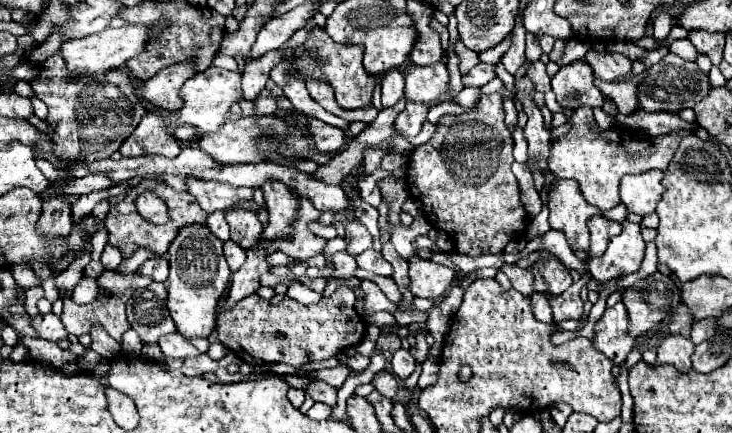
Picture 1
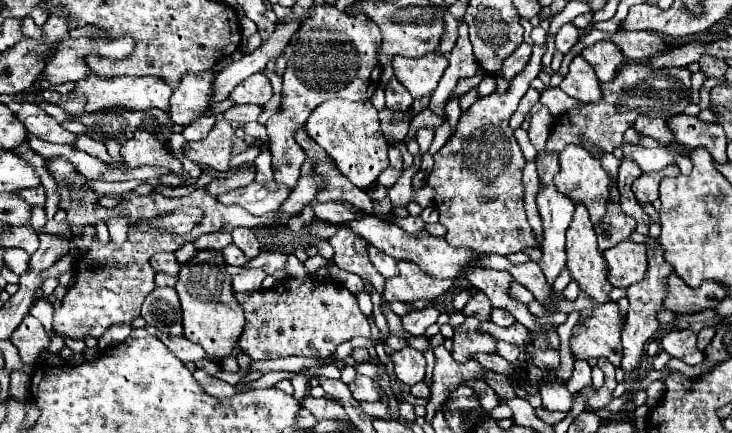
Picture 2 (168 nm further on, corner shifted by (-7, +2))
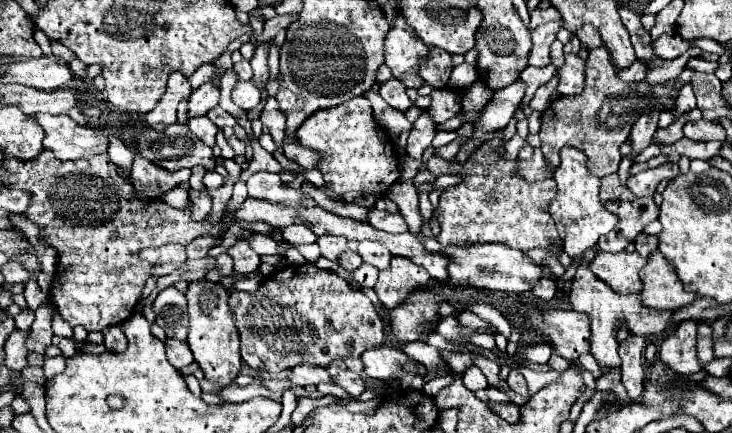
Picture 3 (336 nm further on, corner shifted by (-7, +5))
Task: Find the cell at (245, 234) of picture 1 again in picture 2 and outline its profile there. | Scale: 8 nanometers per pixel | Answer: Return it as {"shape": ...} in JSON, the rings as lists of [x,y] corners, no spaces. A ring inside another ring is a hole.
{"shape":[[[236,228],[232,230],[232,240],[234,244],[244,252],[244,256],[250,260],[260,252],[260,242],[254,234],[254,230],[244,230],[244,228]]]}

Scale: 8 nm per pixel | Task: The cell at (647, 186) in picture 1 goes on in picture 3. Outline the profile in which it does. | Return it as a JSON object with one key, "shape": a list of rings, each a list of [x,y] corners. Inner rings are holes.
{"shape":[[[664,163],[660,167],[654,167],[654,169],[648,169],[648,171],[642,171],[638,175],[632,175],[628,181],[626,181],[626,187],[636,195],[636,197],[652,197],[656,193],[656,187],[660,185],[662,179],[670,179],[674,177],[674,171],[672,171],[672,163]]]}

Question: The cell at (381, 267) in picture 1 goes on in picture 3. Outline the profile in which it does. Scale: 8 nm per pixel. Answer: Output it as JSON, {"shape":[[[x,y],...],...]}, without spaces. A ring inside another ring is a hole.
{"shape":[[[362,241],[362,243],[358,245],[358,253],[360,253],[360,257],[364,259],[364,263],[374,265],[376,269],[388,269],[388,267],[390,267],[392,253],[390,253],[386,247],[382,247],[380,243]]]}

